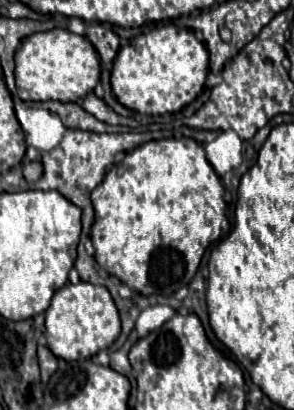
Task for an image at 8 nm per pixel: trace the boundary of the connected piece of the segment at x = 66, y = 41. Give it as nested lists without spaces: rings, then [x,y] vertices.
[[[68,29],[32,33],[16,53],[16,87],[22,101],[80,101],[96,87],[98,79],[100,59],[96,49],[84,35],[74,35]]]

